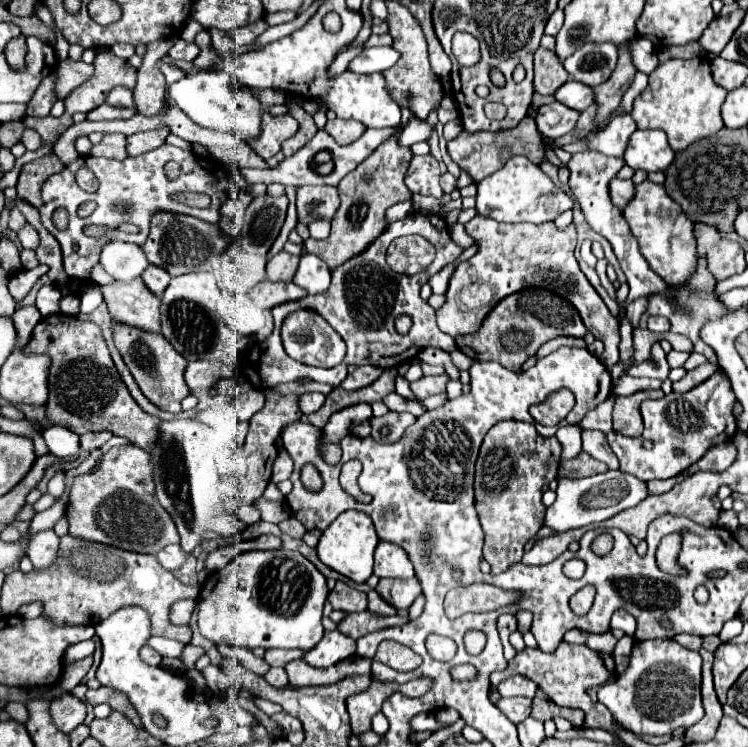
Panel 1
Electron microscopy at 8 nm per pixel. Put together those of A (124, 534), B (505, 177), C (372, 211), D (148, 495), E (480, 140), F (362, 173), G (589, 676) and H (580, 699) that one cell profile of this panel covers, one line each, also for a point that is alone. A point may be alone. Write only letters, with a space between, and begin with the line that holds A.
A D
B
C F
E
G H

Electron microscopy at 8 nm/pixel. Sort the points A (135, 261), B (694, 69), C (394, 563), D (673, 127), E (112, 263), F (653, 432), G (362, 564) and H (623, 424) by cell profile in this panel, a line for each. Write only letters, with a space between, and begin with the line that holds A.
A E
B D
C
F
G
H

